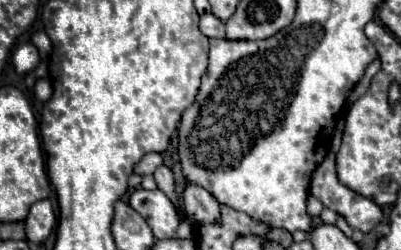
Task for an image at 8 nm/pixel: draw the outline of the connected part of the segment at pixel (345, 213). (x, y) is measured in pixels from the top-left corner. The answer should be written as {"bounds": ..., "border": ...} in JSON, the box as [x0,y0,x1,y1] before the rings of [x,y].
{"bounds":[309,118,383,232],"border":[[[343,118],[337,122],[337,130],[335,130],[335,134],[333,134],[333,142],[331,142],[331,148],[329,148],[325,160],[315,168],[315,172],[313,172],[313,176],[311,176],[309,192],[311,192],[325,208],[331,208],[331,210],[335,210],[339,216],[343,216],[351,228],[361,230],[361,232],[371,232],[373,226],[383,218],[383,212],[381,212],[381,208],[379,208],[375,202],[369,202],[369,198],[361,198],[357,192],[349,190],[345,184],[341,184],[341,182],[337,180],[335,154],[337,154],[339,144],[341,144],[341,134],[343,134]]]}

